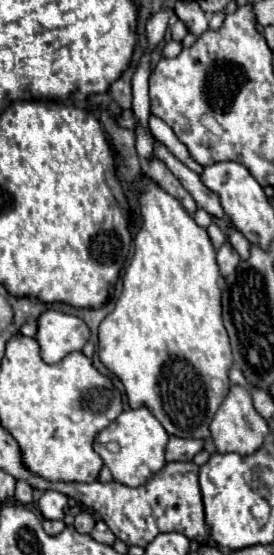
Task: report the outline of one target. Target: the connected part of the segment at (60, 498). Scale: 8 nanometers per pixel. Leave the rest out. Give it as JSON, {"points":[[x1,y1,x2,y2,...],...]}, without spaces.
{"points":[[46,490,42,494,38,506,46,520,62,520,68,510,68,496,58,490]]}

